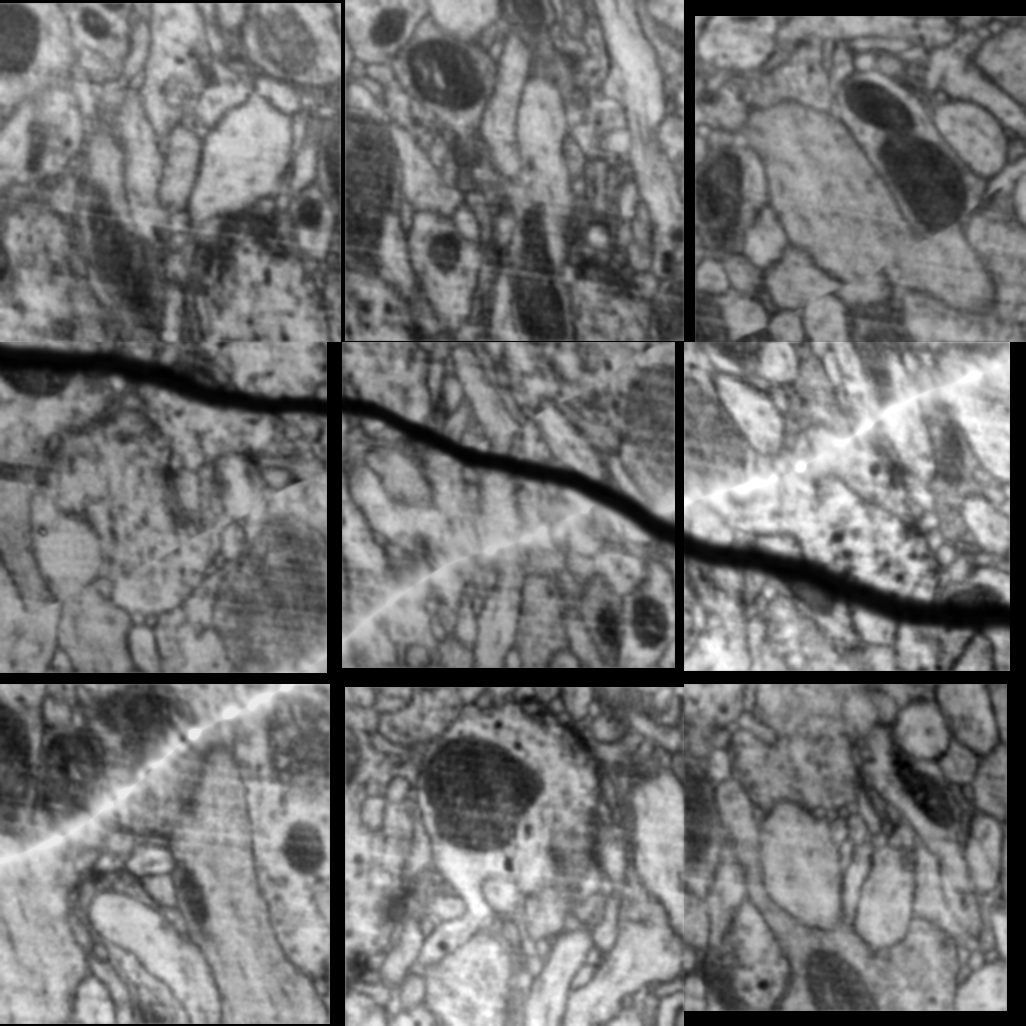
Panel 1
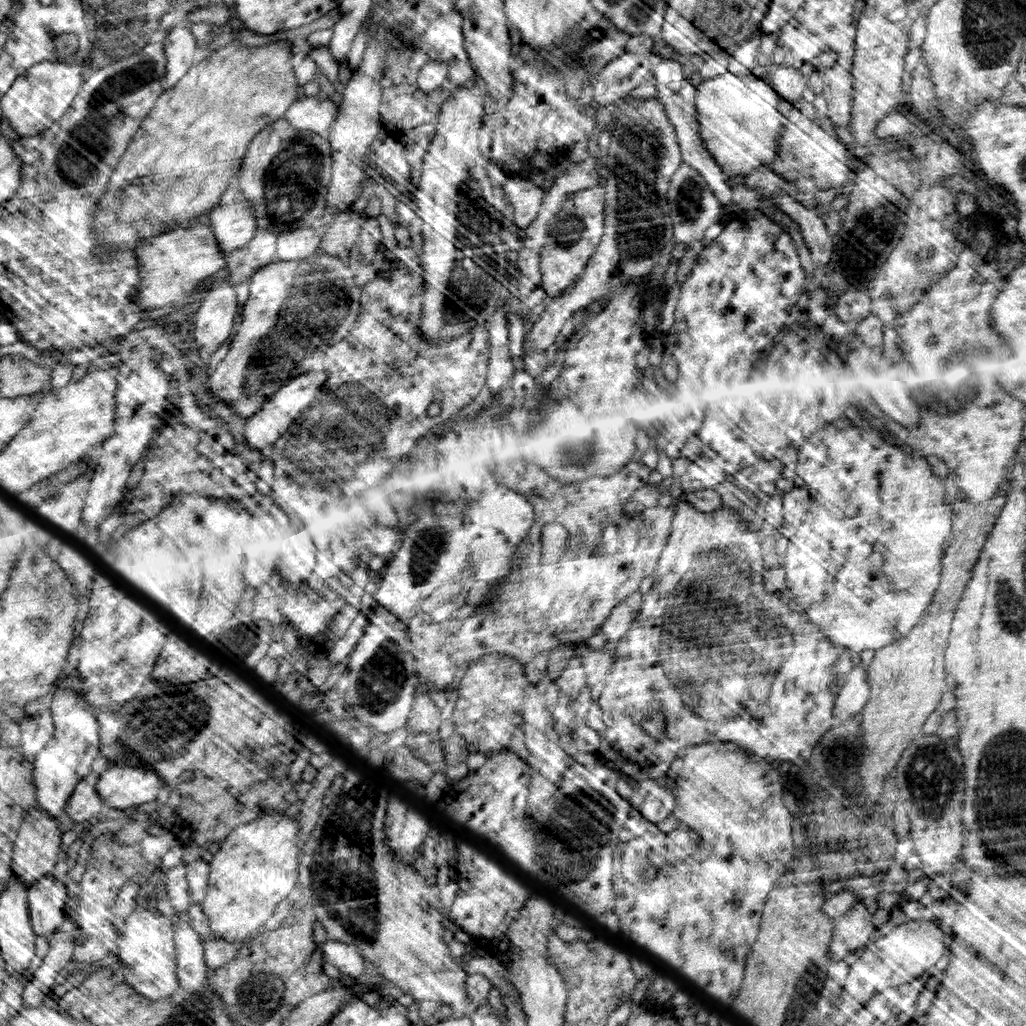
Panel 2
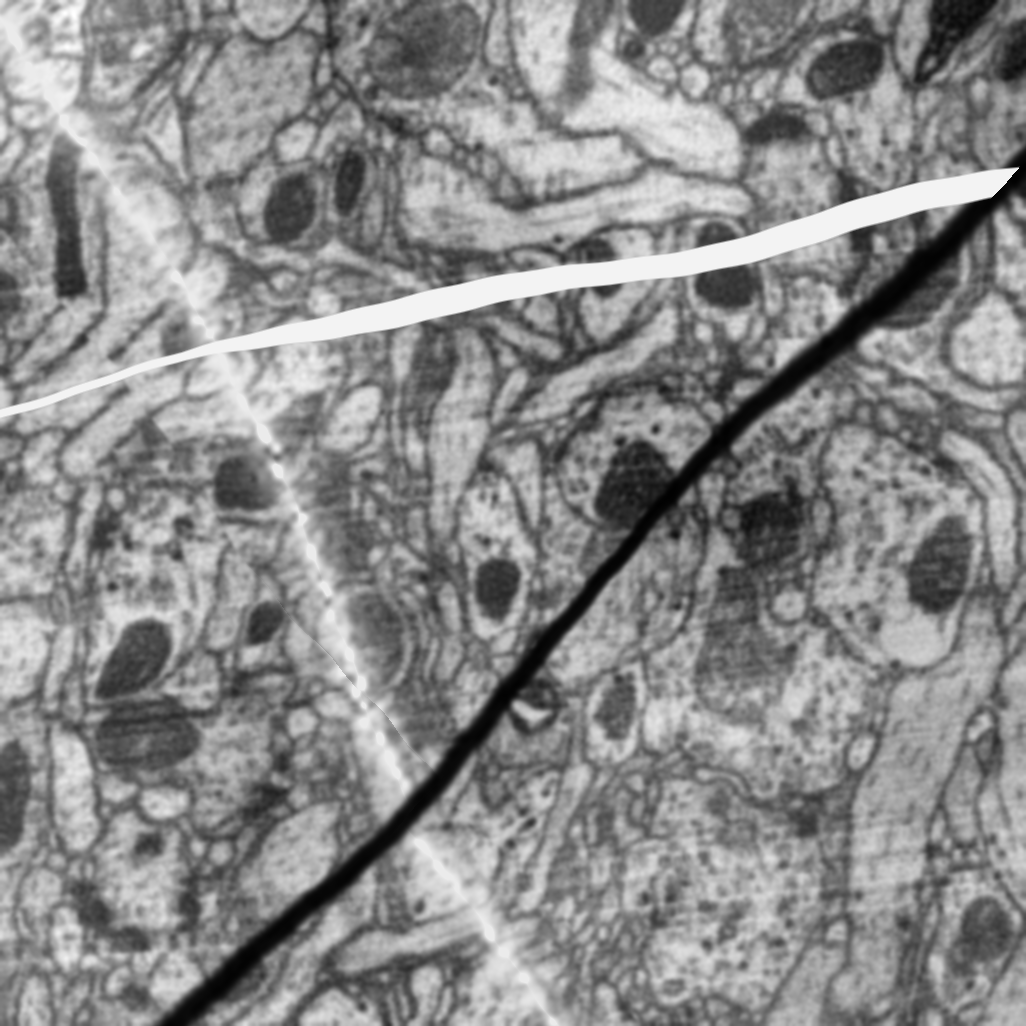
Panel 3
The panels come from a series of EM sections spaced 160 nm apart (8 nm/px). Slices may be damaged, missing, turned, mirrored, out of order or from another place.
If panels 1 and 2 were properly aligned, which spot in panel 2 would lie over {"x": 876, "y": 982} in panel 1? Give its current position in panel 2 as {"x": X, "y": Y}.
{"x": 151, "y": 1017}

